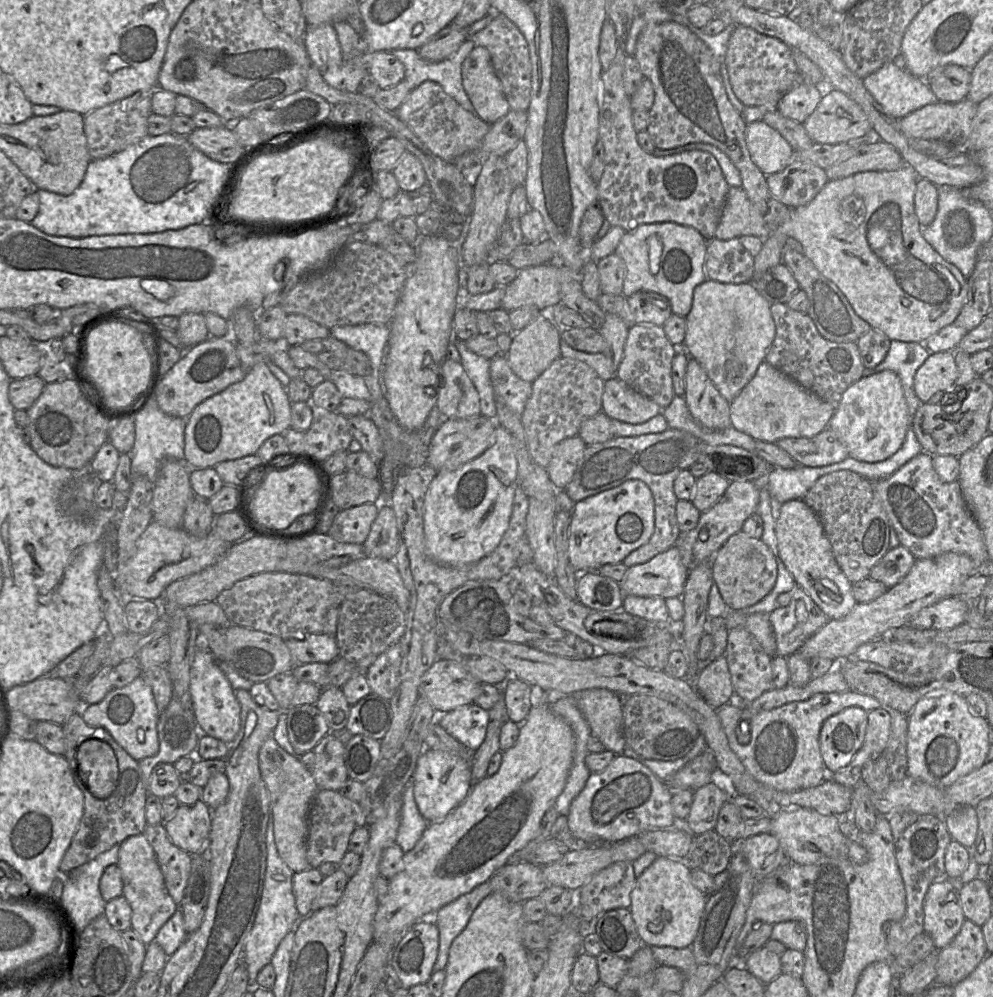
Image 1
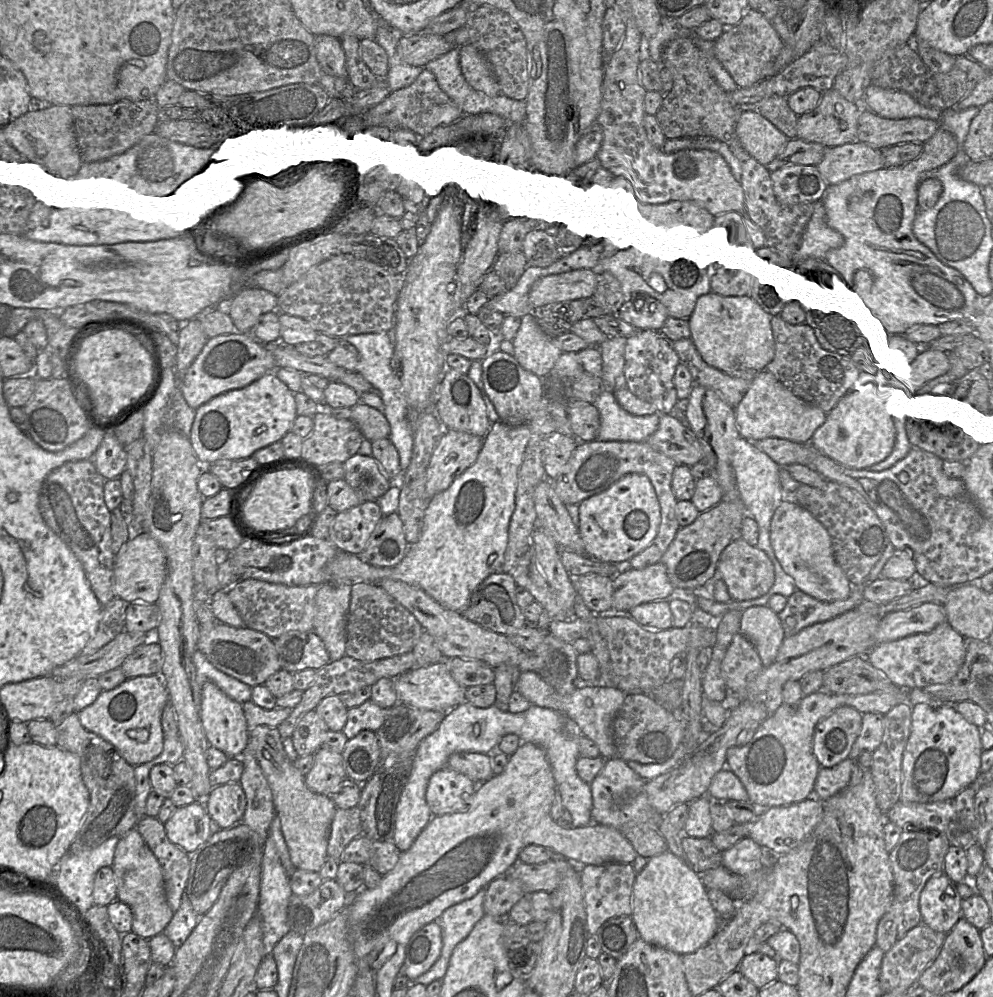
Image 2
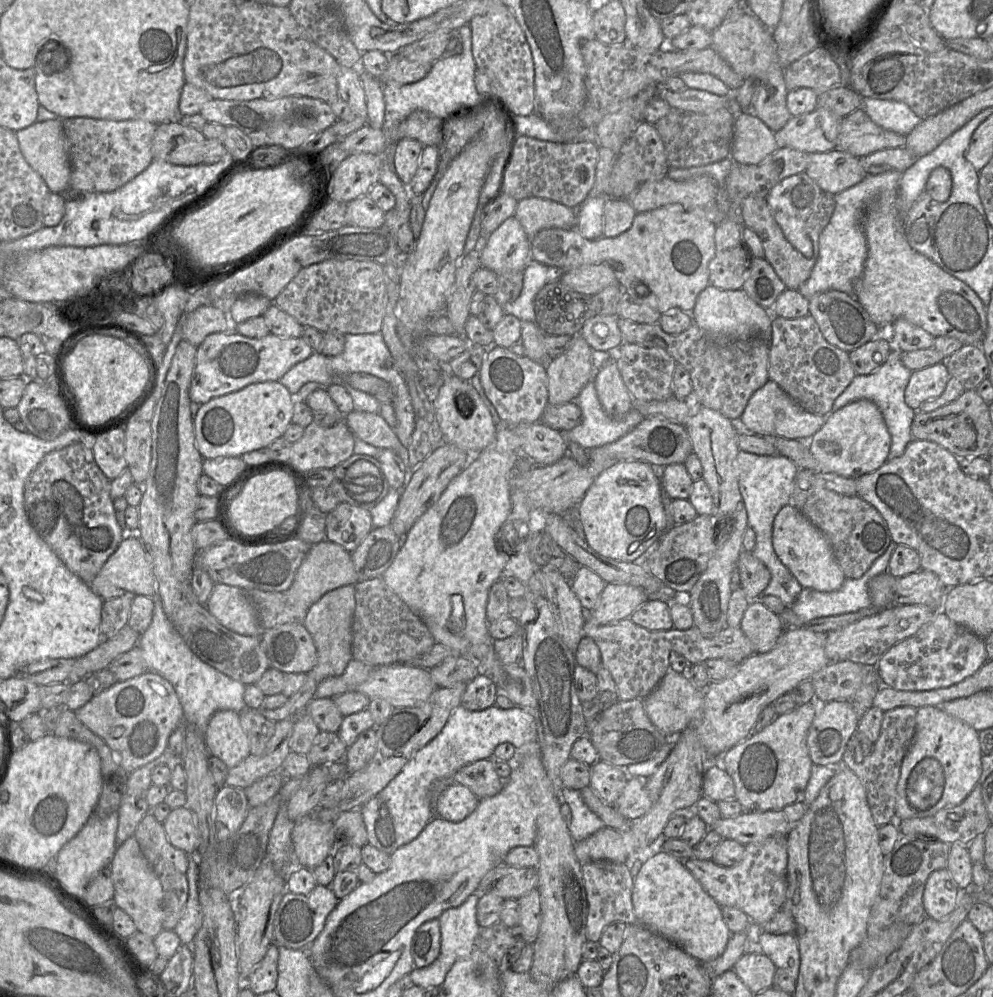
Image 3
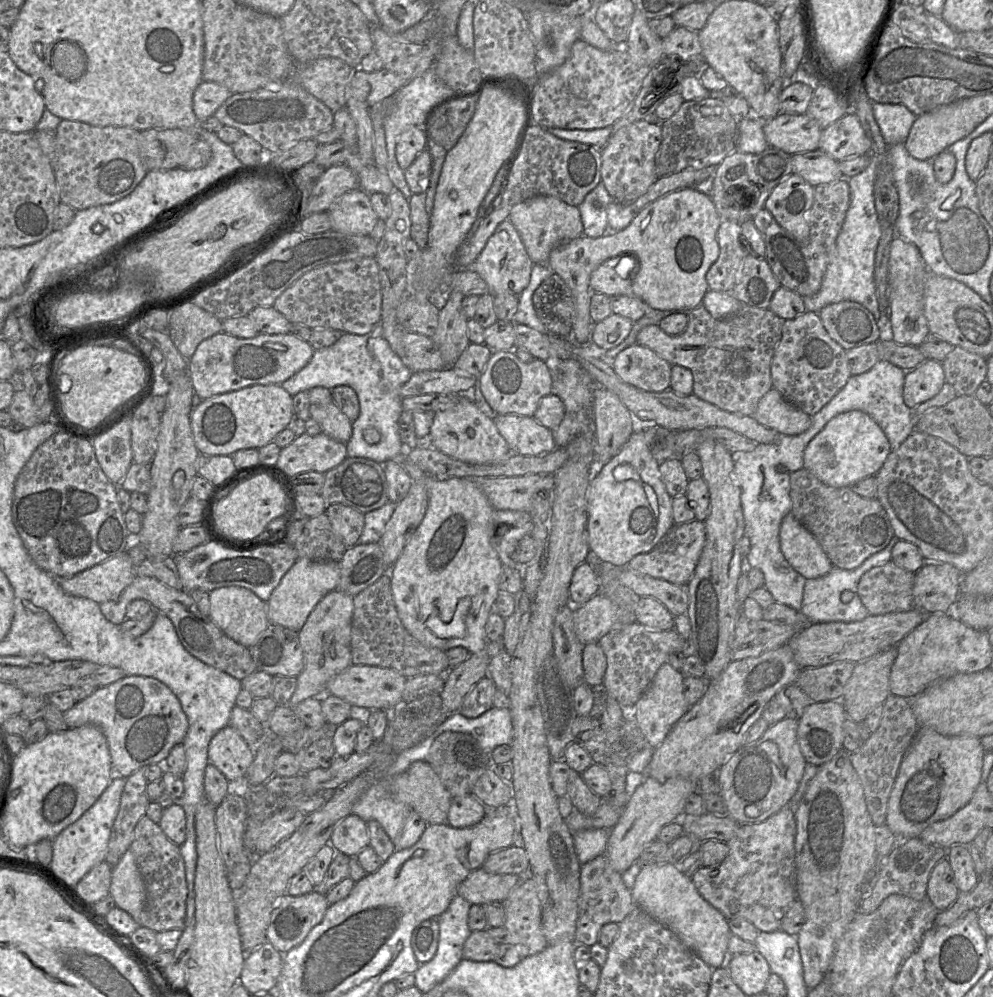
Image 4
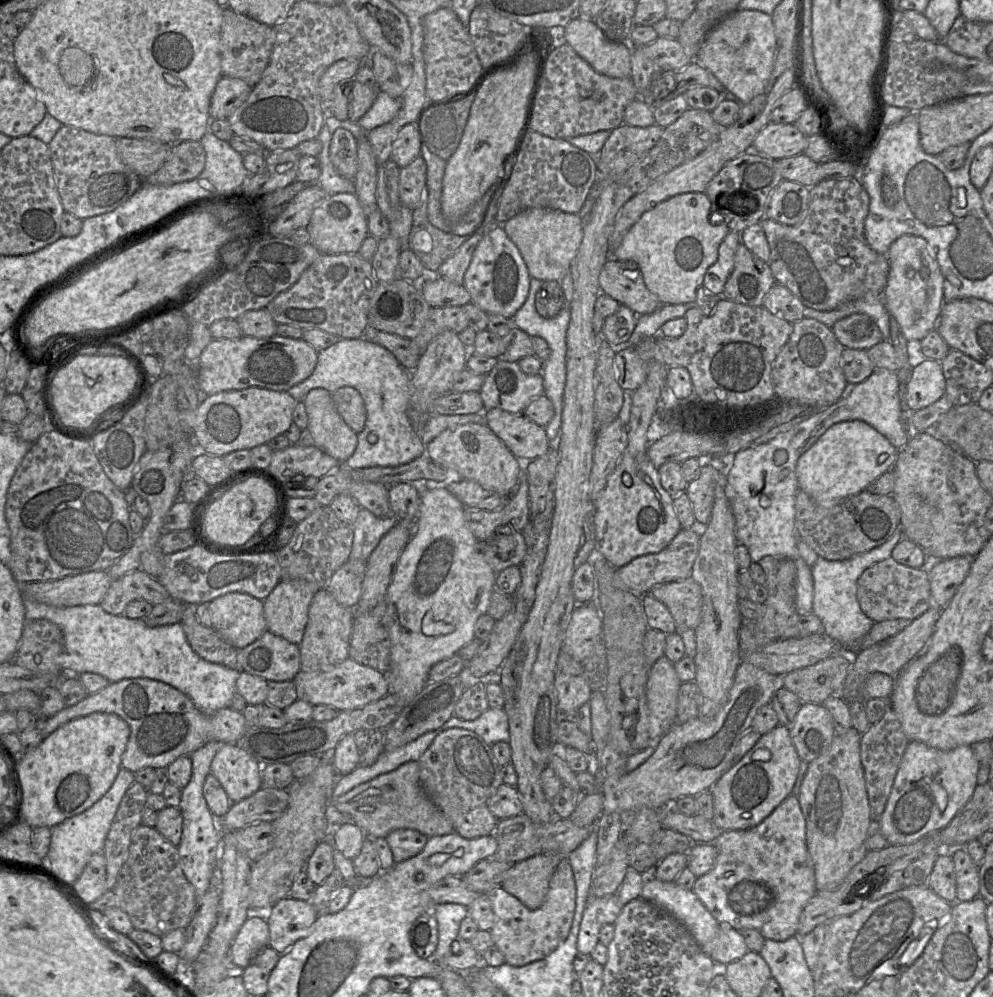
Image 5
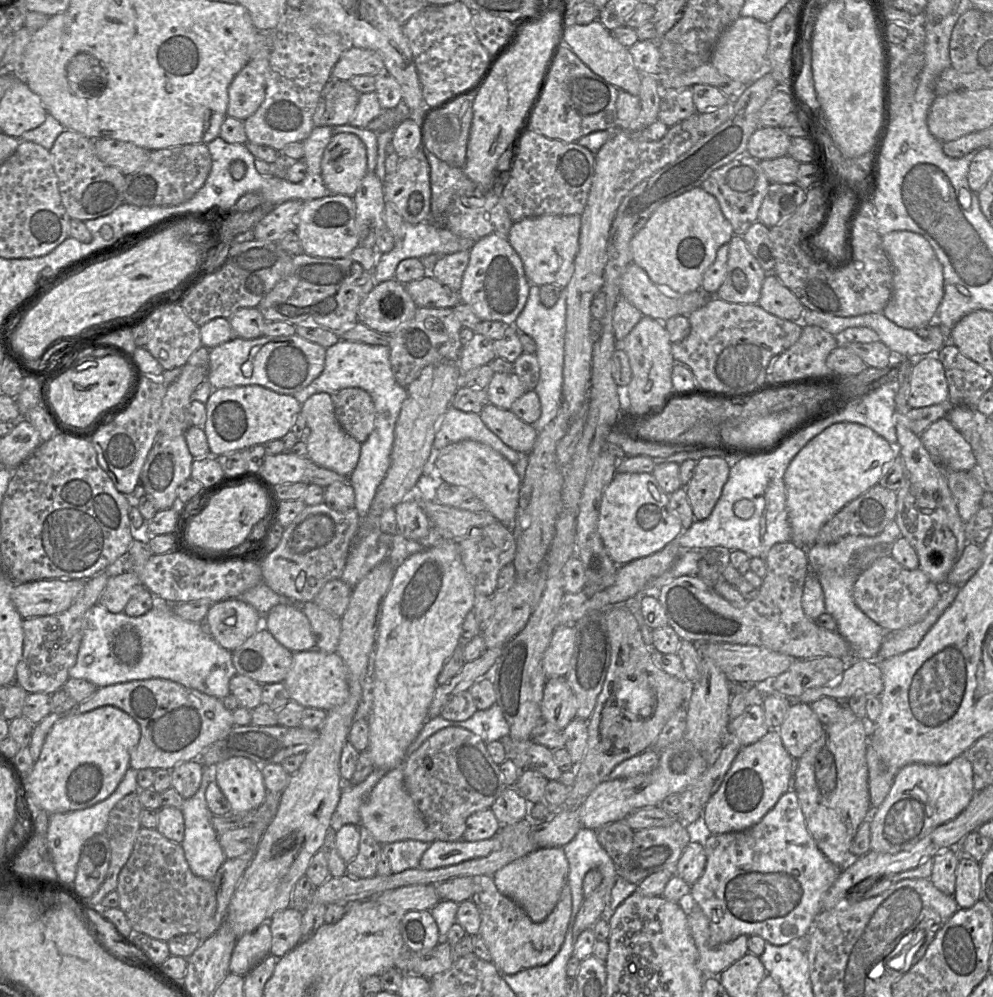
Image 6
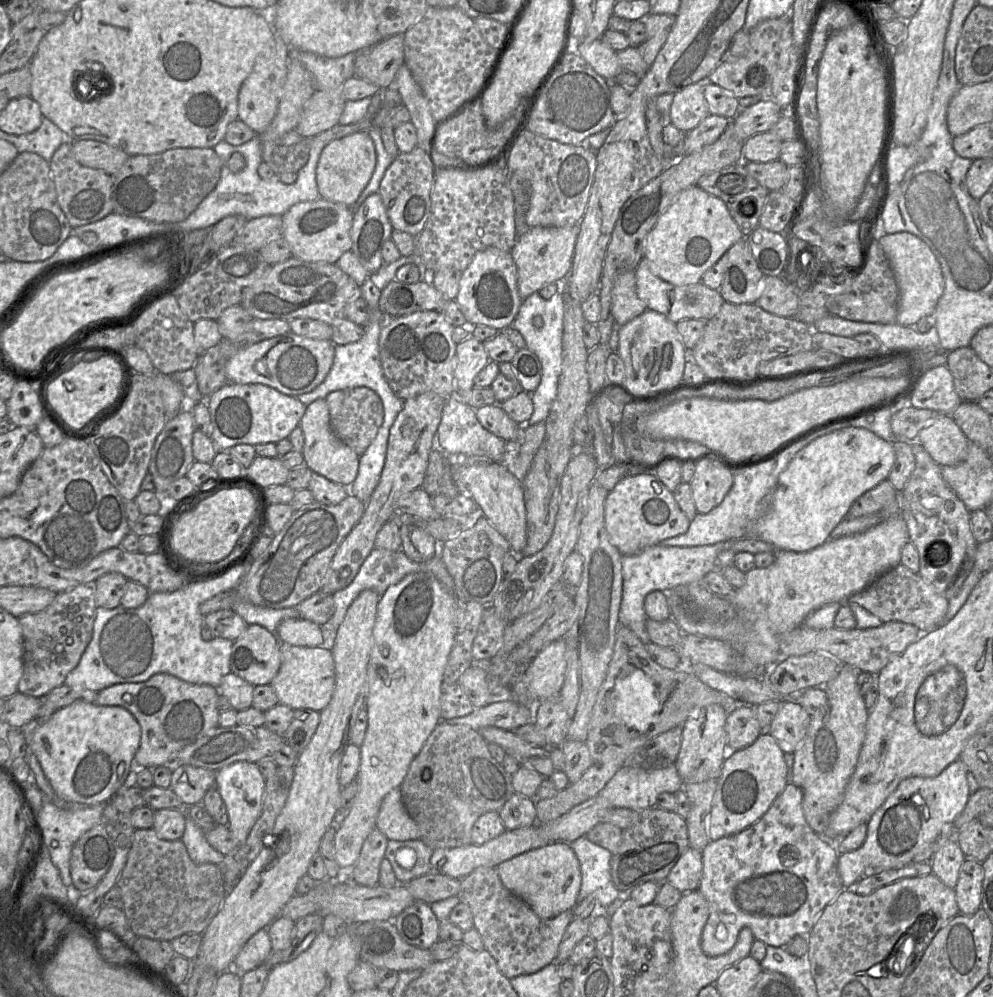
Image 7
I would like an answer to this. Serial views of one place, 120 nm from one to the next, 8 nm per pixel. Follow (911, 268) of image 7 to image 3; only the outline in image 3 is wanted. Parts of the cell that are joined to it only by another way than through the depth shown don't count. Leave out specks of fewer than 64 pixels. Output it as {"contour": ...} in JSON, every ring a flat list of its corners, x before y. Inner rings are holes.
{"contour":[[903,318,896,319,892,323,892,328,893,348,900,351,913,351,933,346,934,336]]}

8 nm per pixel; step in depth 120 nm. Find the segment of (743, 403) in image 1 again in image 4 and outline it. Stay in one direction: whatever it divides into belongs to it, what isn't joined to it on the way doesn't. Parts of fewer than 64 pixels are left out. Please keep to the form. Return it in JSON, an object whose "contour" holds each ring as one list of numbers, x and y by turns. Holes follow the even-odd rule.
{"contour":[[775,388,760,399,752,417,781,435,798,435,812,423,812,416,789,403]]}

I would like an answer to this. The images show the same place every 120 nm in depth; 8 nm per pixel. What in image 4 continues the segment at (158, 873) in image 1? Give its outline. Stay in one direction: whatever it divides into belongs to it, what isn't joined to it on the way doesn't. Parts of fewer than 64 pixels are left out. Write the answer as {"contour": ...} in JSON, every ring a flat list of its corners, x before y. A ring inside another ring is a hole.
{"contour":[[130,848,112,868,110,895,114,898,116,906,129,913,140,925,140,914,143,911,146,900,145,884]]}

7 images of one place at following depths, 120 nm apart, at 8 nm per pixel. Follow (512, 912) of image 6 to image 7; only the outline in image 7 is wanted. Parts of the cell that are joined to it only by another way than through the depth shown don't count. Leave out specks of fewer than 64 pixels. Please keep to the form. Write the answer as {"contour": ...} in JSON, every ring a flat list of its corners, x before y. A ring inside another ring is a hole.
{"contour":[[495,867,476,868,461,879,458,896,470,907,474,928,485,949,509,980,533,974,553,963,564,933,573,920,573,911,564,911,551,919,539,918,522,899,504,887]]}

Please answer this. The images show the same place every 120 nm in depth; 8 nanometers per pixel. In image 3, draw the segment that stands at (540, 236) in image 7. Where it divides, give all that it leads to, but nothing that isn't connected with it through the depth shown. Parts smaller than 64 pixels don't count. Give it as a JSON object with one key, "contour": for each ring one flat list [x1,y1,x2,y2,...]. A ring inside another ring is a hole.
{"contour":[[530,197,517,203,514,216,527,237,547,228,577,228,577,210,550,199]]}

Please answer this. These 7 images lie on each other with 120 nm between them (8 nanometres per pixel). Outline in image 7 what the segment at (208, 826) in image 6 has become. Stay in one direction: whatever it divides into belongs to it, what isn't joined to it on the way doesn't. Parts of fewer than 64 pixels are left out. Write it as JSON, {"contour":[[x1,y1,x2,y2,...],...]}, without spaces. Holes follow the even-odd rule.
{"contour":[[186,818,185,831,181,839,186,846,189,857,196,864,222,865,225,856,208,843,205,833,190,818]]}

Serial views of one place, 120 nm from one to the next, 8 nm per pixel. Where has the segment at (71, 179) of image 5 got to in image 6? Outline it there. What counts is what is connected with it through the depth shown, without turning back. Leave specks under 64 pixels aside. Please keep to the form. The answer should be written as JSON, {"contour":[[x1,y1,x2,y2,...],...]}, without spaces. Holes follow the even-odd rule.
{"contour":[[66,129,56,139,50,150,52,164,58,178,62,204,71,219,86,221,110,214,124,203,125,175,117,168,106,165,96,155,93,140]]}

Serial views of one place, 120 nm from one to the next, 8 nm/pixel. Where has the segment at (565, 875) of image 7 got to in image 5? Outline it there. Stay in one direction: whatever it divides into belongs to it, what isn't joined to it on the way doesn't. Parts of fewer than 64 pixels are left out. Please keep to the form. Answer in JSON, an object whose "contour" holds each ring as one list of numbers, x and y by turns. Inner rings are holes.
{"contour":[[540,853,516,862,503,875,501,886,528,909,535,910,544,901,561,857,555,853]]}

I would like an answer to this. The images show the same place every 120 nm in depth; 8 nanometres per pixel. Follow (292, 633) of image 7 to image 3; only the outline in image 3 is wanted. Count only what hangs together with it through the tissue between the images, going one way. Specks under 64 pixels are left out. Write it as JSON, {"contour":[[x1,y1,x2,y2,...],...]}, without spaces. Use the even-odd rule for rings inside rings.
{"contour":[[324,540,312,545,302,564,298,568,291,587,285,591,289,608,295,612,296,620,304,621,308,609,325,593,345,585,359,582,358,574,352,561,351,553,340,545]]}

